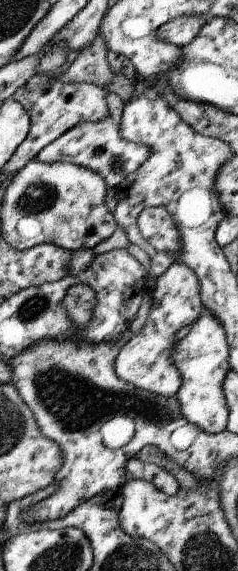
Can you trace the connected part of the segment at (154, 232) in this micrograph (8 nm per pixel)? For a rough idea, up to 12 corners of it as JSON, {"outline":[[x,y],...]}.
{"outline":[[165,207],[146,208],[142,235],[158,250],[175,253],[178,225]]}

